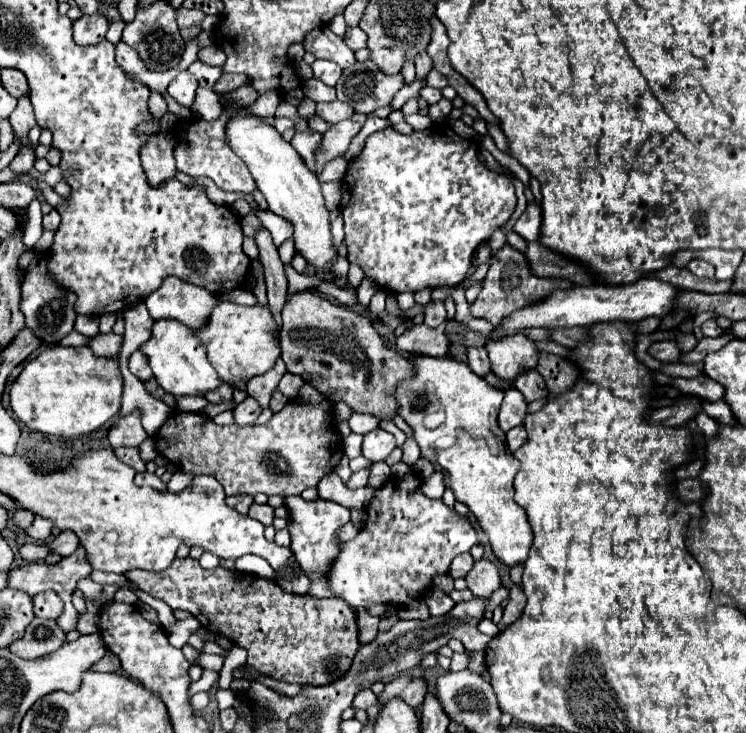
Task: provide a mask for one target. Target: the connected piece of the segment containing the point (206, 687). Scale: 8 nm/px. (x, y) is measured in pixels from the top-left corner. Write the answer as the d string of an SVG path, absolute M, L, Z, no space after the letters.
M204 669L200 680L192 682L192 684L190 685L190 688L188 690L189 697L192 697L194 694L200 691L209 691L215 681L218 680L218 678L218 672Z

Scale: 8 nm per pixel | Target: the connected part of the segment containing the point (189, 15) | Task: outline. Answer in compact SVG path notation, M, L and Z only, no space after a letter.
M186 8L176 10L176 24L180 28L192 26L192 24L202 24L202 20L204 20L204 14L198 10L186 10Z

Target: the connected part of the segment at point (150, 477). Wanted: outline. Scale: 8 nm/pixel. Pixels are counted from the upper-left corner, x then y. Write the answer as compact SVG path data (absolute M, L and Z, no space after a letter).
M148 472L136 474L134 482L136 482L138 486L152 486L152 488L156 488L156 490L166 490L166 484L164 484L156 474L148 474Z

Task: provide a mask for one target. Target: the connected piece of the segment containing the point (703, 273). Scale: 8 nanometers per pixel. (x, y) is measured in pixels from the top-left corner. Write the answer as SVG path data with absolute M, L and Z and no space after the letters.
M692 260L686 268L688 268L692 274L696 274L698 278L712 278L712 274L714 274L712 264L708 264L708 262L704 262L704 260Z

